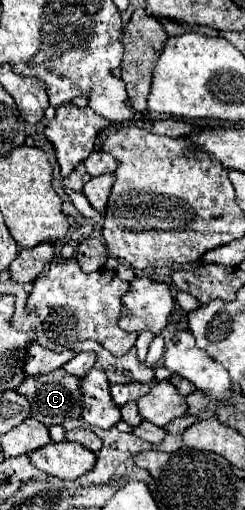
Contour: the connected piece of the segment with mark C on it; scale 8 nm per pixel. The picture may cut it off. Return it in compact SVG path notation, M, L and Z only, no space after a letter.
M63 368L45 376L27 376L17 392L31 404L31 418L45 426L61 424L67 418L79 418L81 392L79 378L67 374Z

